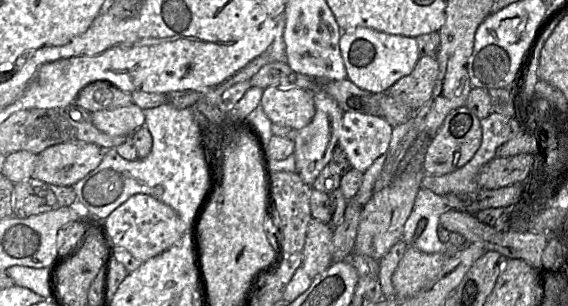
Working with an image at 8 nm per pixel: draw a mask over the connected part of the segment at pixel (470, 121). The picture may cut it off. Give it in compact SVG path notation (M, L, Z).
M467 106L451 111L427 149L424 159L425 174L440 176L460 169L474 157L481 143L480 119Z

